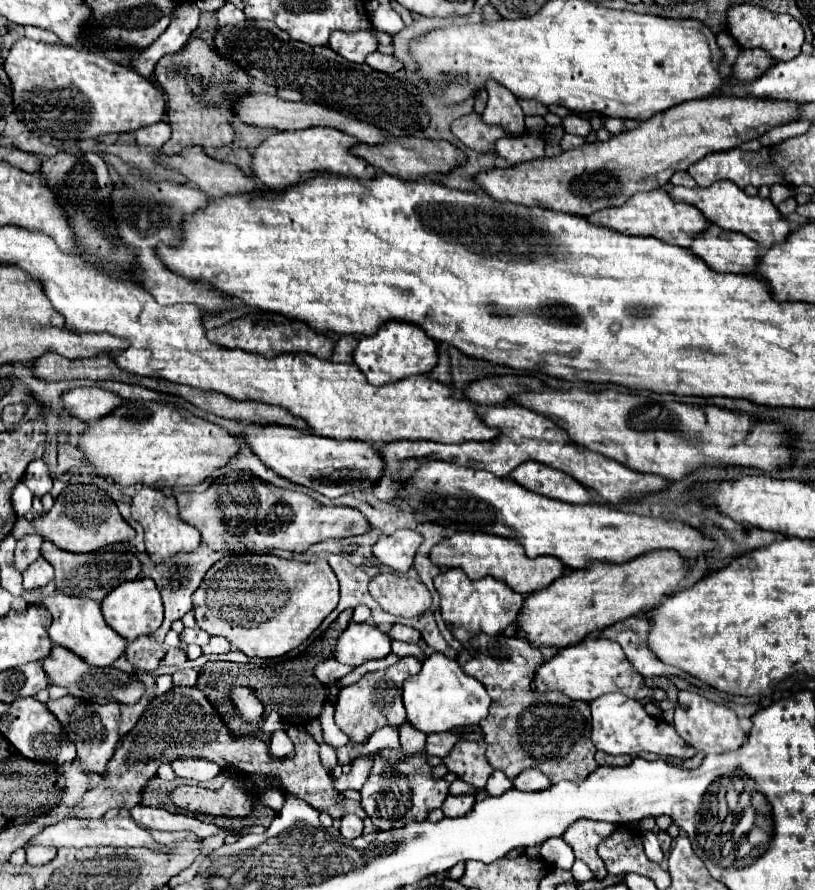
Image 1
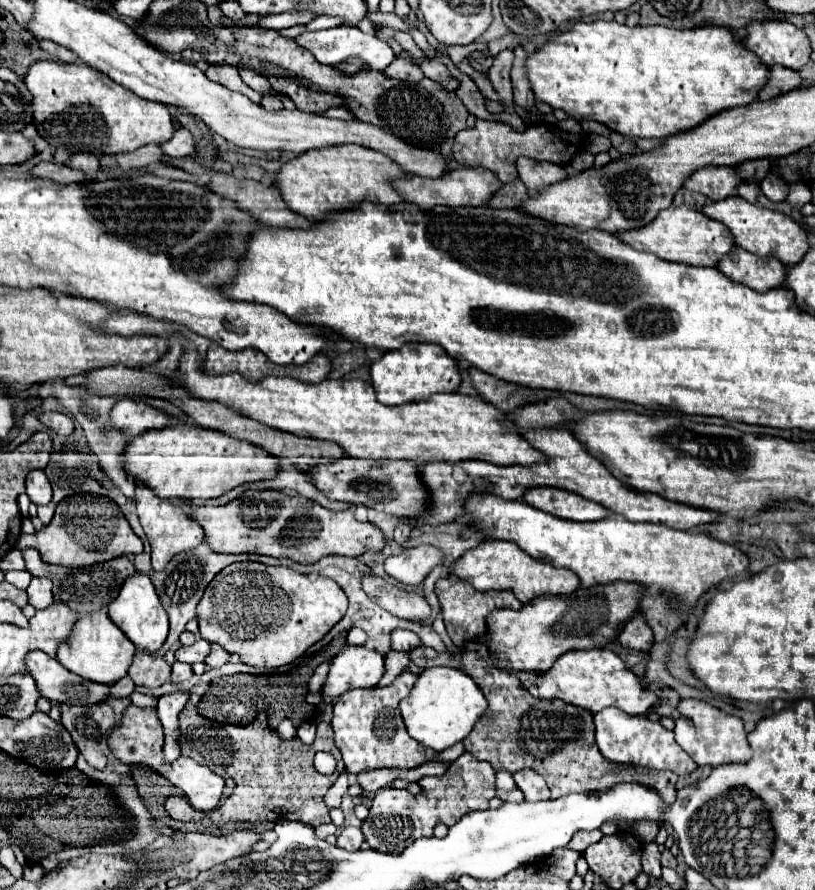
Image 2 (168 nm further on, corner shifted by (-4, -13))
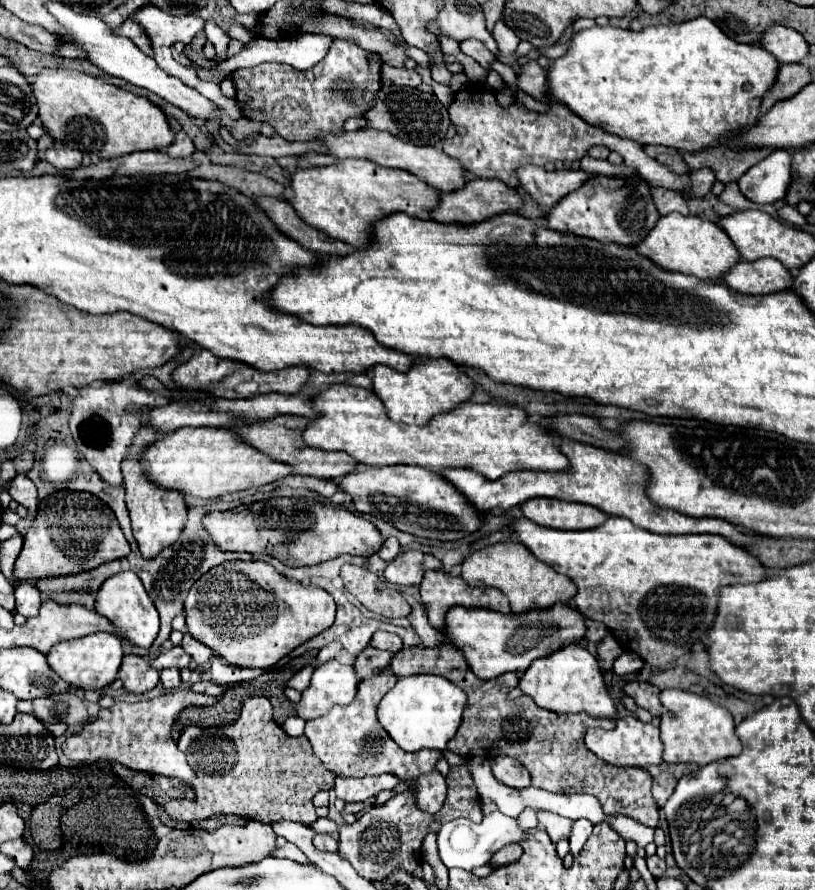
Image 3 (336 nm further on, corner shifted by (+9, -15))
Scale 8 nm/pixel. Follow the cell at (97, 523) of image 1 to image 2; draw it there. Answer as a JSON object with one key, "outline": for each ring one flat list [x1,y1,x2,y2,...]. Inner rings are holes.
{"outline":[[76,493,62,499,56,507,50,525,46,525,46,529,36,531,34,535,22,535,18,543,24,545,22,549,26,547,38,549,46,563,66,565,66,567,86,567,86,565,110,561,114,557,142,553,142,541,130,529,120,507,108,497,90,495,90,493]]}

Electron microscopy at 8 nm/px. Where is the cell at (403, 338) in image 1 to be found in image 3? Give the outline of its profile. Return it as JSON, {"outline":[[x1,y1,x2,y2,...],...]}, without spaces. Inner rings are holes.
{"outline":[[423,359,423,363,413,365,407,373,399,373,387,365,377,365,373,369,373,389,385,403,393,421,421,427,433,417,467,403,475,391,475,383,447,359]]}

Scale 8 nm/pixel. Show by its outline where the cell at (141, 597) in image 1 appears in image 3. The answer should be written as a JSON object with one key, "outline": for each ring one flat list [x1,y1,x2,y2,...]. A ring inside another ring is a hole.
{"outline":[[121,571,121,573,109,577,101,585,101,591,97,593,97,599,95,599,95,611,99,615,107,617,117,627,119,637,129,639,139,647,151,647,151,643,155,641,155,637,159,633,159,613,153,605,153,601,149,599,141,579,133,571]]}

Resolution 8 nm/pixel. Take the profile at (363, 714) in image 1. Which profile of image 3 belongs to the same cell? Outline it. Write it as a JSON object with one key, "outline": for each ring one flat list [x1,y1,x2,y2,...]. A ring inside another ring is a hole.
{"outline":[[383,671,371,679,359,681,353,703,345,707,335,707,331,709,329,715,307,721,305,737,309,739,313,753,325,765,327,771,333,771,339,777,365,777,365,775,391,773,399,777,399,781,411,781,411,791,415,795,417,807,425,813,435,815,443,807,445,795,447,795,445,777,435,769,435,763,439,761,441,751,421,749,419,753,407,753,377,723,377,715,375,715,377,703,395,685,395,681,397,677,391,671]]}

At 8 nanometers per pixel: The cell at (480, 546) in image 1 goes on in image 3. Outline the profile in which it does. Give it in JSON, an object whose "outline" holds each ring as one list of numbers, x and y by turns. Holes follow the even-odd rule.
{"outline":[[509,539,505,543,489,545,481,551,475,551,463,561,461,577,473,587,497,587,501,589,509,601,513,613,525,613,529,609,549,609,555,603,567,603,577,593,577,585,553,571,549,565,541,563,527,547,523,547,517,539]]}

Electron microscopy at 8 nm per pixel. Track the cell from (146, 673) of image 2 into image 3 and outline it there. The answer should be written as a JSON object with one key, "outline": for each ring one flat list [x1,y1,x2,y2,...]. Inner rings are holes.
{"outline":[[125,655,121,669,119,669,119,679,123,681,123,687,129,693,141,695,157,687,159,683,159,673,149,665,145,657,139,655]]}

